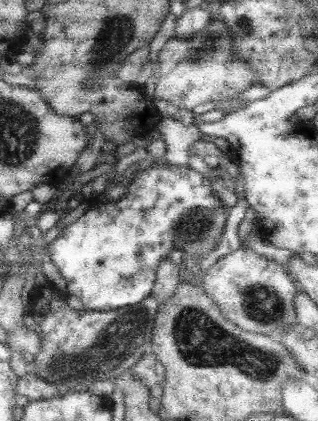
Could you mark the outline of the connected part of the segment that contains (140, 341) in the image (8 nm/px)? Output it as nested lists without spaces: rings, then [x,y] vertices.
[[[52,284],[34,286],[29,294],[28,312],[40,331],[40,349],[32,358],[34,375],[54,385],[64,384],[68,391],[82,392],[94,380],[114,380],[149,352],[157,304],[148,295],[136,304],[111,311],[78,311],[70,308]]]

